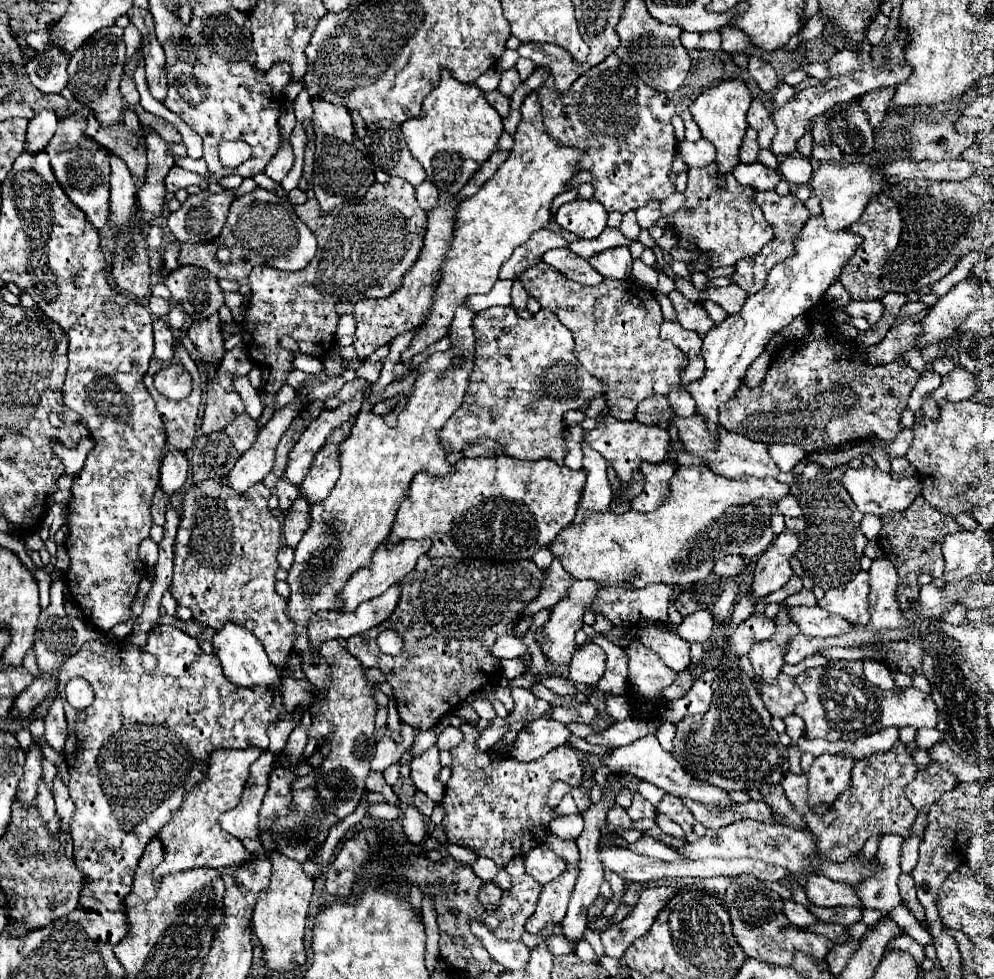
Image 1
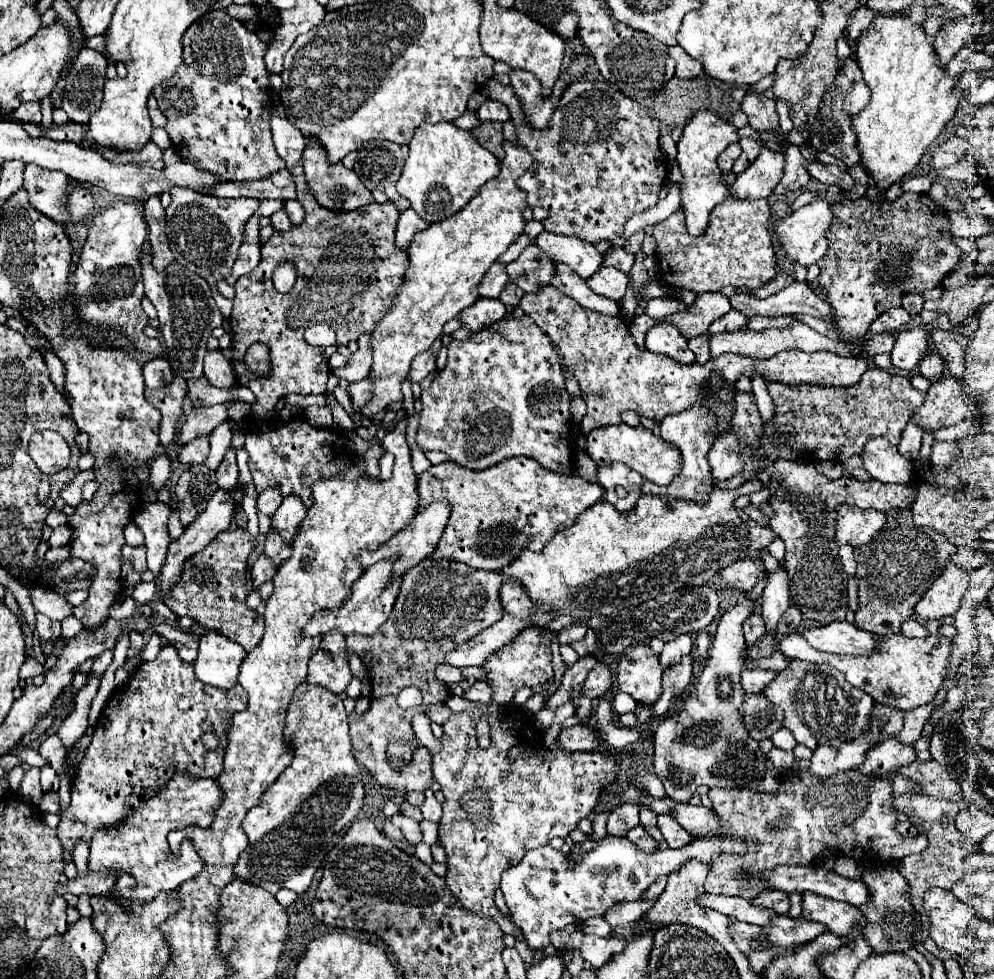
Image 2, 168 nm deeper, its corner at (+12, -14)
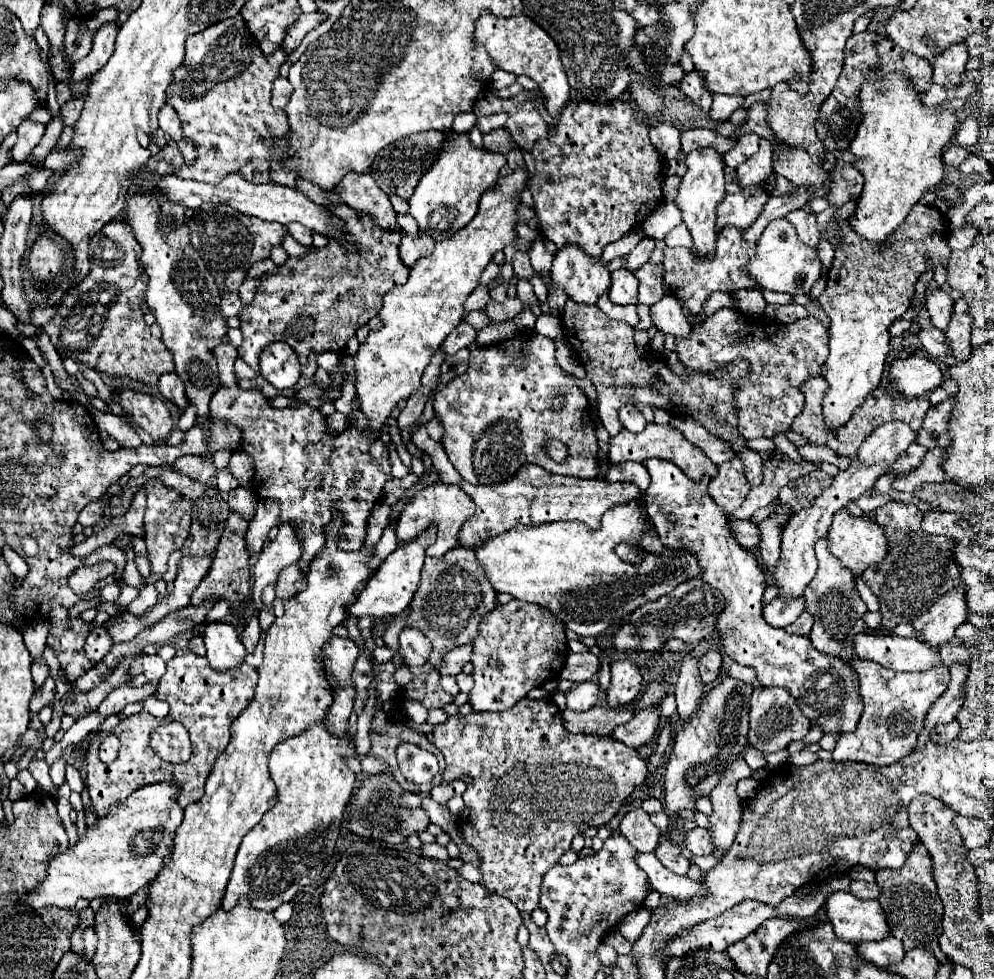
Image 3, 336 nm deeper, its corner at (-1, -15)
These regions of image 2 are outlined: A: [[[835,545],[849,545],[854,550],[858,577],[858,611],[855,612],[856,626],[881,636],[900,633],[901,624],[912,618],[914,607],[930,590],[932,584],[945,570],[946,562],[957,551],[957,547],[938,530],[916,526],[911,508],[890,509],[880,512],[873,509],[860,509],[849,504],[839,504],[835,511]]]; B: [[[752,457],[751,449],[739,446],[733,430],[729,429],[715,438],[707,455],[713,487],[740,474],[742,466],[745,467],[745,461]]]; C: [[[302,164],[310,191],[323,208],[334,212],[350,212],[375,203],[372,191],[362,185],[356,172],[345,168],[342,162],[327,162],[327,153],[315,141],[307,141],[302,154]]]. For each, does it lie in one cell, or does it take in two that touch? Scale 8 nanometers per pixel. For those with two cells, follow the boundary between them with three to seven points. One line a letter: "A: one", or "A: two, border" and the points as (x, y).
A: two, border (884, 512), (885, 521), (881, 527), (866, 543), (855, 549)
B: one
C: one

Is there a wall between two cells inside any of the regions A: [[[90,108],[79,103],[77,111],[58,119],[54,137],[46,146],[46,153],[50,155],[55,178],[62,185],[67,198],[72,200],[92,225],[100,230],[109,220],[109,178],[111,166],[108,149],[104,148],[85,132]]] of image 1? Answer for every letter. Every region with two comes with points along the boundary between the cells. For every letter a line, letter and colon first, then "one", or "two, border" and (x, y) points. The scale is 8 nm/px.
A: one

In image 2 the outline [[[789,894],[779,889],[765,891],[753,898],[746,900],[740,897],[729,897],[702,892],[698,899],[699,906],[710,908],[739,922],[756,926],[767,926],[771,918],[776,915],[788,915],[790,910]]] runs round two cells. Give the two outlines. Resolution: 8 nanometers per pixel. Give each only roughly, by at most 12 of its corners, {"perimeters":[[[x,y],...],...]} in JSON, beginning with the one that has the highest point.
{"perimeters":[[[779,889],[765,891],[749,900],[759,909],[788,915],[789,894]],[[702,892],[702,908],[728,919],[767,926],[777,915],[740,897]]]}

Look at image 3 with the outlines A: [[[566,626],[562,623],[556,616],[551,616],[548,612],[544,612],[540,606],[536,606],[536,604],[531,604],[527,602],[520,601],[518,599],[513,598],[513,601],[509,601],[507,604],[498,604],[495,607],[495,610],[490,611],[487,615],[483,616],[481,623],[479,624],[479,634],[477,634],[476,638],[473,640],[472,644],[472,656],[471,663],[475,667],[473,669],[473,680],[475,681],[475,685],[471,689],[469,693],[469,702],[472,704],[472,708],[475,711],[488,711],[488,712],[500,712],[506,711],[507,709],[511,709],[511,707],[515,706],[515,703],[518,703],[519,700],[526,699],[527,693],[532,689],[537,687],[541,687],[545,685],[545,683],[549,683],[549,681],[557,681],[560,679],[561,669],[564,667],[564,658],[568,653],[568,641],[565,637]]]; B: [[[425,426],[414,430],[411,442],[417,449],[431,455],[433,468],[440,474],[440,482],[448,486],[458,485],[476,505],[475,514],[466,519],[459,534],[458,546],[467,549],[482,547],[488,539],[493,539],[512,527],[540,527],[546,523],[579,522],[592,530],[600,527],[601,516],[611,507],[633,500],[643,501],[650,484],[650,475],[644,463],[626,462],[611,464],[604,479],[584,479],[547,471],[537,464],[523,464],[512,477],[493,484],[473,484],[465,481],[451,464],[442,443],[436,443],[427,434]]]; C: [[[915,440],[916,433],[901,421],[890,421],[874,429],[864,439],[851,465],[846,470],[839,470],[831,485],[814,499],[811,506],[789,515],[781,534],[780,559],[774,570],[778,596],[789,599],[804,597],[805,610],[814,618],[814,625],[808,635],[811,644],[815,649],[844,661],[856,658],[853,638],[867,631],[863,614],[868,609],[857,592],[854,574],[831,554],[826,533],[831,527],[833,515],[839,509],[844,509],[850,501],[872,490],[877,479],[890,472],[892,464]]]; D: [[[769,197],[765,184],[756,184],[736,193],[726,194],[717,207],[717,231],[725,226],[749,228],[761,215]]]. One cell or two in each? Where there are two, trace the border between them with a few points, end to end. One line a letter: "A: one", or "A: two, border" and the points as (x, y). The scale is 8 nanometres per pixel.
A: one
B: two, border (604, 477), (610, 482), (631, 482), (643, 494)
C: two, border (825, 536), (820, 537), (813, 545), (817, 568), (815, 574), (804, 588), (802, 596)
D: one

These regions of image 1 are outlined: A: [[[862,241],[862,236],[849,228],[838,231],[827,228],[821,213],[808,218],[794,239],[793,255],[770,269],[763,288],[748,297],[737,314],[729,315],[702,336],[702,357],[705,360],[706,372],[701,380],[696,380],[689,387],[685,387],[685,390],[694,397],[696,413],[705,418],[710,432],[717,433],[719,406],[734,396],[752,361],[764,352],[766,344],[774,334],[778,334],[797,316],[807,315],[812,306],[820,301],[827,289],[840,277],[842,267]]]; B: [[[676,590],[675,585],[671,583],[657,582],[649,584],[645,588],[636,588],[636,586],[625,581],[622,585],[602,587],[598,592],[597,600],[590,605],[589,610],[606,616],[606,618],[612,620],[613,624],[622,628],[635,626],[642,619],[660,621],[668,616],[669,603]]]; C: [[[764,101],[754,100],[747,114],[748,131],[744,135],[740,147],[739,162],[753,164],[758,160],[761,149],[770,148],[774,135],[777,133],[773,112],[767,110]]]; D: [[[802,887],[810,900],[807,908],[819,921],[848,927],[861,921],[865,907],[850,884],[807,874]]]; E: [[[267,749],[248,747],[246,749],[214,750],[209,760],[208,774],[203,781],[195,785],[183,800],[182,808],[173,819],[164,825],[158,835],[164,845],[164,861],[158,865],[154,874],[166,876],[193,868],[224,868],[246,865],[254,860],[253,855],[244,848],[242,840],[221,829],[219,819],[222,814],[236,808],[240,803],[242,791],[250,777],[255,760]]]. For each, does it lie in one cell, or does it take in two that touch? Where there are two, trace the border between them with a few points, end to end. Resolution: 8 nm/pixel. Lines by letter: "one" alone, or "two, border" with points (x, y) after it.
A: one
B: one
C: two, border (749, 128), (751, 127), (757, 133), (757, 142), (761, 148)
D: two, border (810, 905), (826, 907), (861, 905)
E: one

